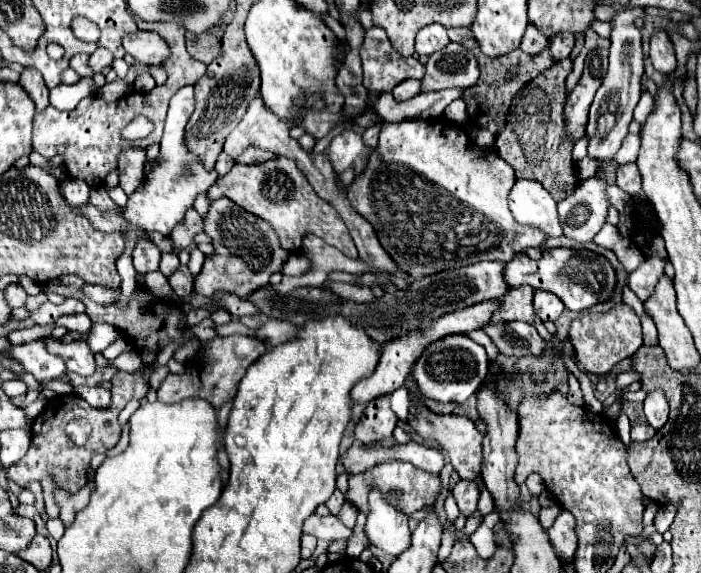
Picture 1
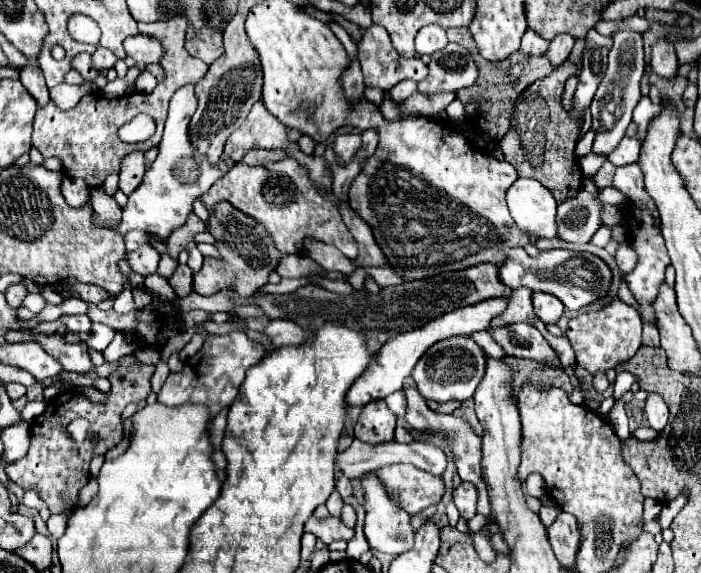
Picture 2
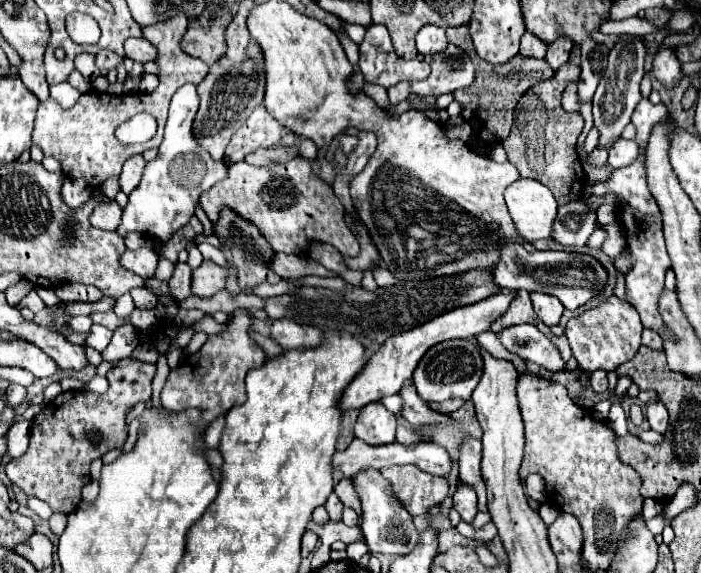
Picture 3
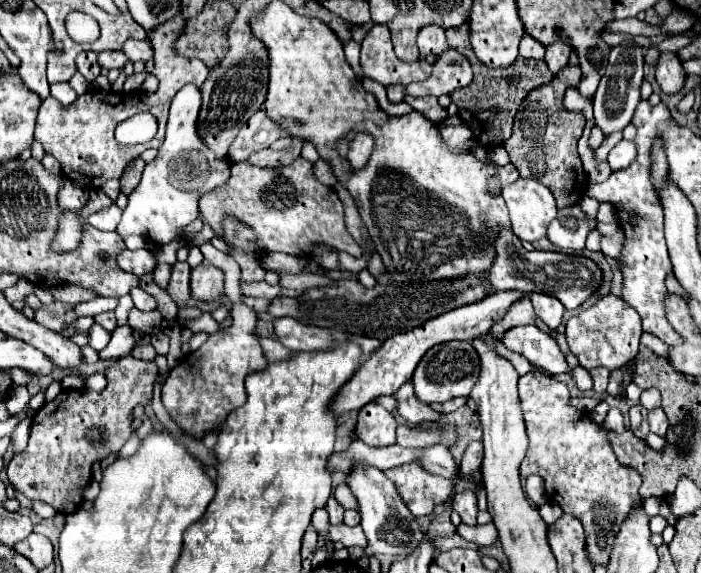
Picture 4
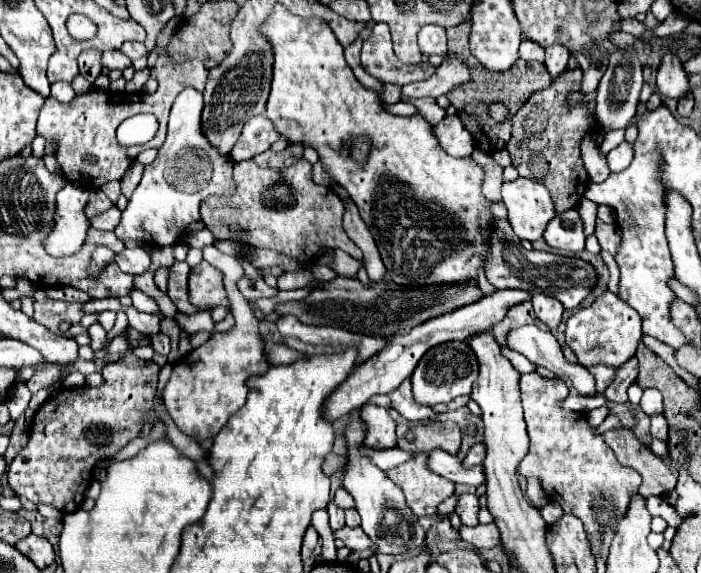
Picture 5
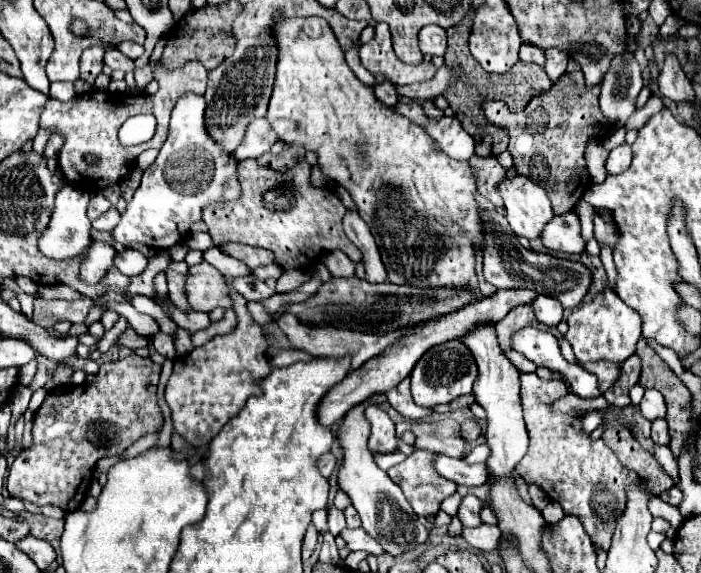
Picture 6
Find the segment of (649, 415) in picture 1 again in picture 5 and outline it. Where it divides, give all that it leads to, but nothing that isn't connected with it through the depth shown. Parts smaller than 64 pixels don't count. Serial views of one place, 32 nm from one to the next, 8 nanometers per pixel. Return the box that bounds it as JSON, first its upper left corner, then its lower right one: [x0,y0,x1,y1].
[650,414,668,440]

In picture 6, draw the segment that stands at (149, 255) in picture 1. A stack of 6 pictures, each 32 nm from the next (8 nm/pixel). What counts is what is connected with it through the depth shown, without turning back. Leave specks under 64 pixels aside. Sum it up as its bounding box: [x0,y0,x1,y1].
[114,250,148,278]

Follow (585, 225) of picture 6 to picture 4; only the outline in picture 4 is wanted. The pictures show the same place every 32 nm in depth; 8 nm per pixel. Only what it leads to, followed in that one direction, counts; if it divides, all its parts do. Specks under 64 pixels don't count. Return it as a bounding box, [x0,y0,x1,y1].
[579,196,600,230]

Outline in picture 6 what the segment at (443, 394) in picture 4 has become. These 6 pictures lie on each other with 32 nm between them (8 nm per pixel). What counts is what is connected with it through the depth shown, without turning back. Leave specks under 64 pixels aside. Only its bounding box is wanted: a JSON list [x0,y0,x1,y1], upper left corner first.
[410,340,478,408]

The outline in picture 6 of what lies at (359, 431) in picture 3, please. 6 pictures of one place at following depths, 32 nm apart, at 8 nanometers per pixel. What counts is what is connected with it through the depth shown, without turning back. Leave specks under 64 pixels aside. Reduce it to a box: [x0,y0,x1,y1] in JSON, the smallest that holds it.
[366,406,396,454]

